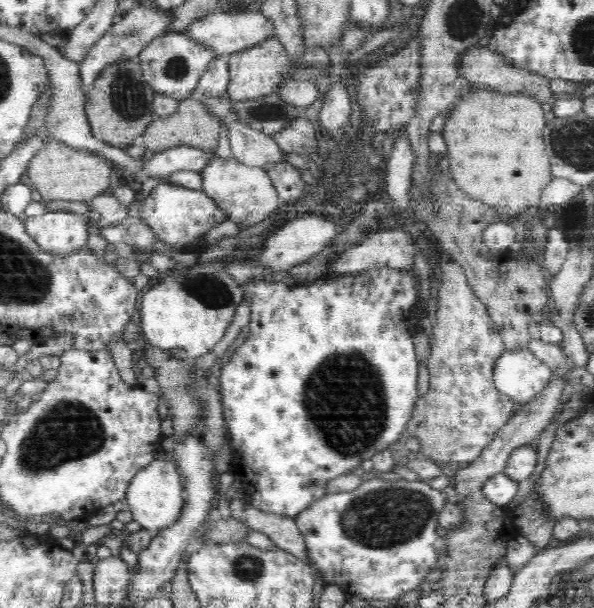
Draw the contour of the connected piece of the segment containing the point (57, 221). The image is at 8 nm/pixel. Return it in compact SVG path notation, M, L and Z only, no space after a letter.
M59 210L27 217L23 223L41 250L53 256L67 256L86 246L90 219Z

